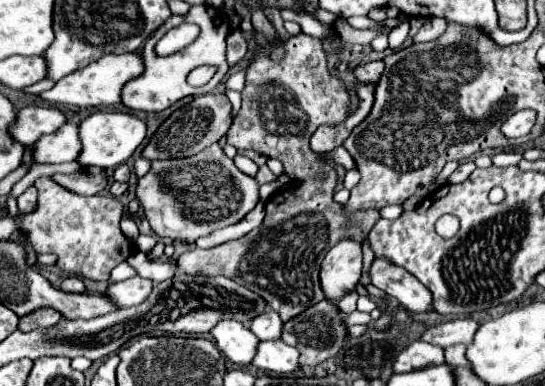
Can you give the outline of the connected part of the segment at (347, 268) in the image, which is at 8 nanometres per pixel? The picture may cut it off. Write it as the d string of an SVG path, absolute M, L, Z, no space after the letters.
M341 241L335 245L321 263L321 289L325 299L337 305L347 293L355 291L361 279L363 251L355 241Z

